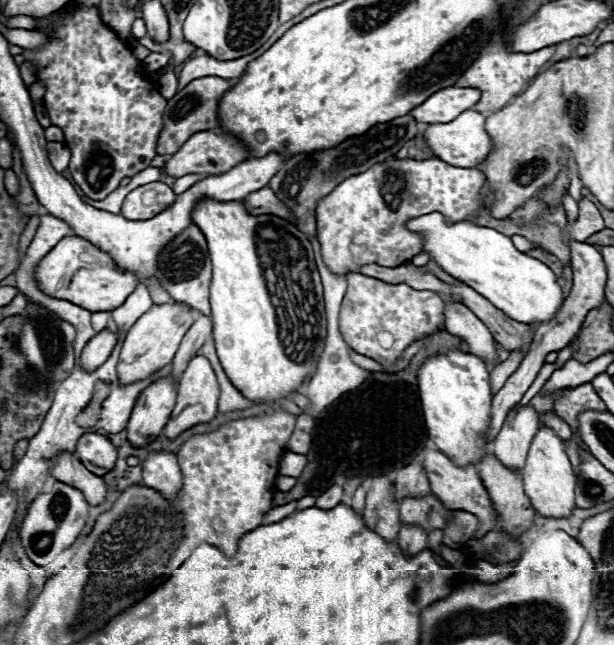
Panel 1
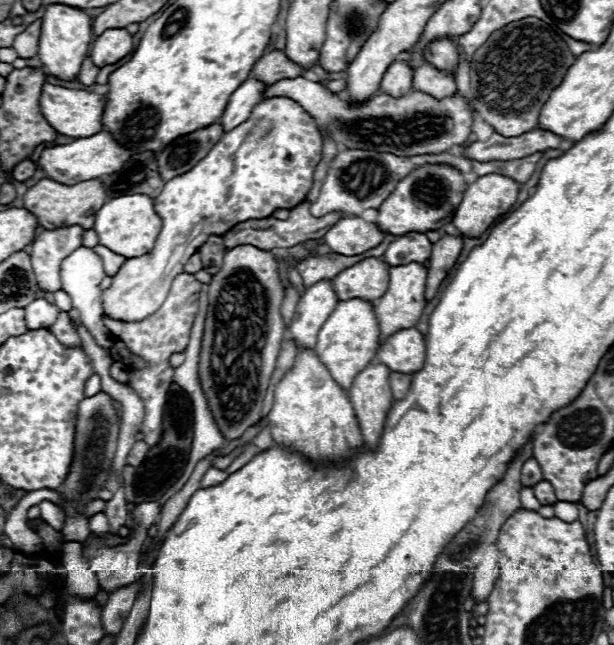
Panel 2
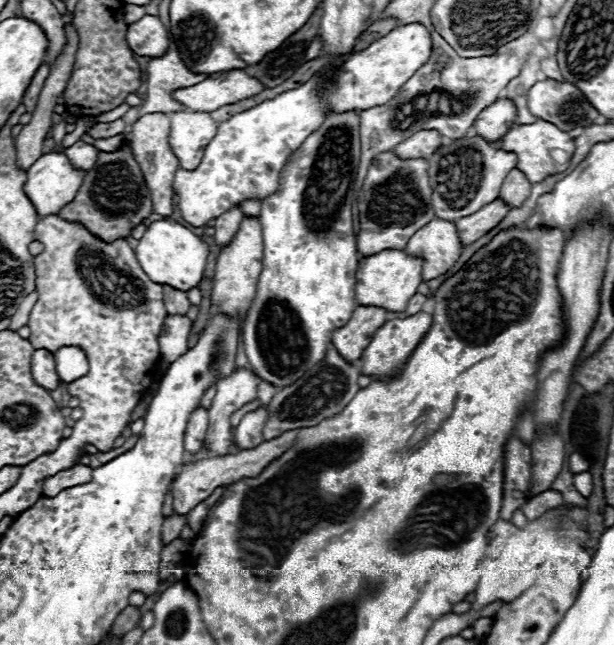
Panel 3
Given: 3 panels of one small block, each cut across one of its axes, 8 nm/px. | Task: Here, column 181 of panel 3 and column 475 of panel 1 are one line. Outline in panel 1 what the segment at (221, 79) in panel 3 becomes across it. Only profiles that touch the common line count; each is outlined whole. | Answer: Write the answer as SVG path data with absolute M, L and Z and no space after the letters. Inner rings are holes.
M450 86L432 94L426 102L416 106L410 112L410 116L416 122L424 124L444 124L452 122L460 112L472 108L478 100L480 100L480 90Z

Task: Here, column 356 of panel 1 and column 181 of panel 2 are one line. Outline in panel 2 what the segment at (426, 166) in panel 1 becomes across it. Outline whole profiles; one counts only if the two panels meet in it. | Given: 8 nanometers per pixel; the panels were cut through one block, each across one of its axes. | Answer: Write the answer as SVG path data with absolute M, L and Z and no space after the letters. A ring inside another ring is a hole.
M274 96L266 100L258 108L258 116L262 122L242 122L234 130L224 132L220 142L216 142L212 150L192 170L174 176L164 184L160 196L154 198L154 208L162 218L162 230L154 248L148 254L128 258L118 270L118 274L112 278L112 286L102 294L102 306L110 318L134 322L154 314L154 310L162 306L172 280L182 272L182 266L212 234L222 236L226 230L230 230L230 226L236 226L238 222L250 218L268 218L278 208L290 210L306 198L308 190L312 188L312 174L322 160L322 138L316 120L308 116L298 102L286 96Z

